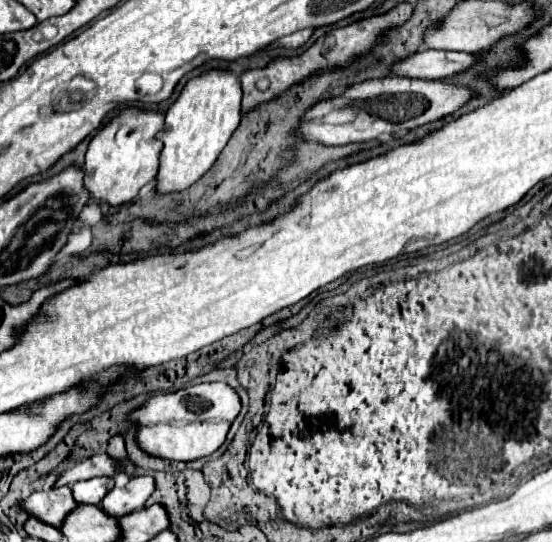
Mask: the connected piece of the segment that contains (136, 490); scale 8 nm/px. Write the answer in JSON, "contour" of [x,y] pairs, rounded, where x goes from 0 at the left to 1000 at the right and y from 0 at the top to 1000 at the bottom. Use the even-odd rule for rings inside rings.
{"contour":[[[252,876],[252,880],[237,880],[234,891],[226,899],[208,899],[201,902],[190,921],[183,924],[183,935],[205,950],[205,954],[219,954],[226,946],[248,943],[263,935],[263,924],[274,917],[281,902],[281,884],[277,876]]]}

